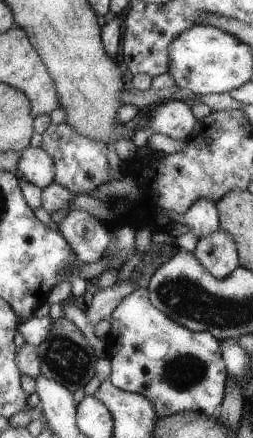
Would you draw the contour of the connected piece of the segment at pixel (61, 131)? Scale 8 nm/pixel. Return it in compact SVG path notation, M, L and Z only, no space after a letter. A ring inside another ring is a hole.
M50 124L42 134L41 148L53 158L55 162L55 183L67 187L73 194L89 194L97 190L103 184L118 180L109 170L109 158L107 158L107 144L91 142L89 138L83 138L77 134L69 124Z

